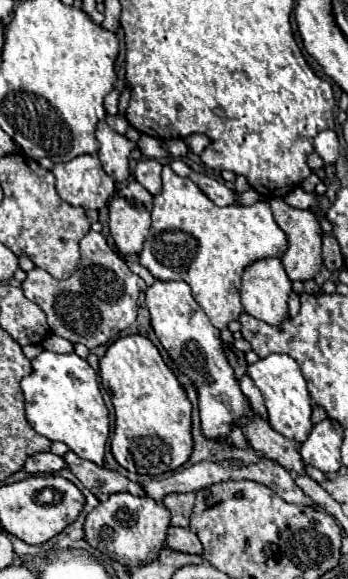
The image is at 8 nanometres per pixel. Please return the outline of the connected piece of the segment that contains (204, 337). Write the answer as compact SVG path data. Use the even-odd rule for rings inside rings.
M156 281L152 287L146 289L146 307L150 311L152 329L158 341L176 363L178 371L190 377L192 385L198 391L202 435L232 445L230 427L238 425L240 419L252 419L254 411L240 391L234 369L224 355L220 331L210 323L206 313L194 301L190 285L182 281Z

